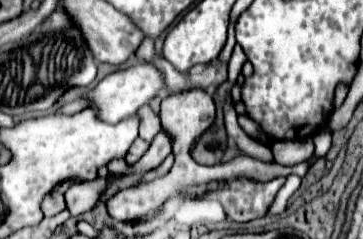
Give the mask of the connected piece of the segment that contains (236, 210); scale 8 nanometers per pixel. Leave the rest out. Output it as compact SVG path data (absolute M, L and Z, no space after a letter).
M283 176L273 178L265 184L251 182L247 178L237 178L221 186L209 186L203 196L219 200L231 220L249 222L269 212L269 206L273 204L275 194L283 184L285 184Z

